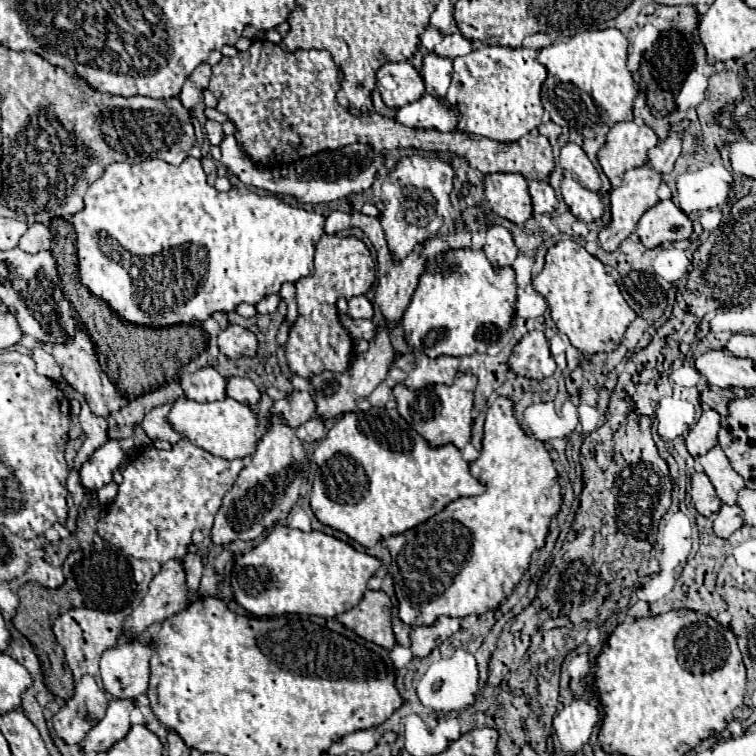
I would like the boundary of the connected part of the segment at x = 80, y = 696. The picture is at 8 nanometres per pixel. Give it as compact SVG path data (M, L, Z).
M83 675L75 683L73 697L59 709L59 713L53 715L53 729L57 737L69 745L81 743L89 729L103 719L107 705L107 693L97 687L91 675Z

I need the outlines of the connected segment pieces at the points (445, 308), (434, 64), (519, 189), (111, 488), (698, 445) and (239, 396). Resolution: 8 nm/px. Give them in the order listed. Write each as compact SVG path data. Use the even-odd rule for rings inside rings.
M445 251L445 255L429 259L419 277L419 285L401 319L405 341L431 359L439 355L463 357L485 353L509 329L515 297L517 283L511 267L493 269L483 251Z
M427 53L423 57L423 67L421 67L421 79L427 87L427 93L435 95L437 99L443 99L451 83L451 71L453 71L451 59Z
M495 173L487 175L485 199L493 213L511 223L523 225L531 217L531 197L527 191L527 181L517 173Z
M111 481L109 485L105 485L105 487L101 487L101 489L97 491L97 501L99 501L101 505L107 505L107 503L111 503L111 501L115 499L115 495L117 495L117 483Z
M705 407L701 419L695 423L695 427L689 431L689 435L685 437L685 445L687 451L697 457L707 453L711 447L717 445L717 431L719 431L719 413Z
M229 377L227 379L227 397L245 403L245 405L255 405L261 397L259 389L255 387L255 383L247 377Z

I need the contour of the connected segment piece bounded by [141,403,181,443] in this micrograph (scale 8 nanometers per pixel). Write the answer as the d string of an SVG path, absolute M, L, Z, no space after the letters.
M169 403L151 409L145 415L141 427L145 429L149 439L163 439L163 441L169 441L169 443L177 443L181 439L181 435L179 435L179 431L175 431L171 427L171 423L167 423L167 411L171 411Z

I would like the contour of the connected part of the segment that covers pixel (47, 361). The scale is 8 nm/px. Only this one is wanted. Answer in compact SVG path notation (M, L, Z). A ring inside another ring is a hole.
M37 343L35 349L33 349L33 361L35 361L35 367L37 367L37 373L49 377L49 379L59 379L61 377L61 369L55 361L55 357L43 349L43 343Z

